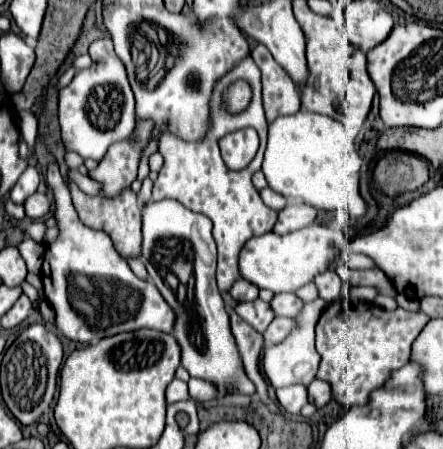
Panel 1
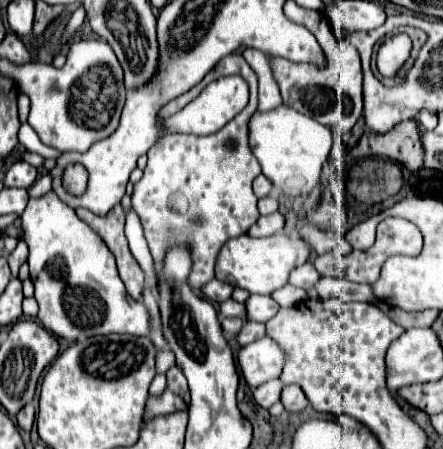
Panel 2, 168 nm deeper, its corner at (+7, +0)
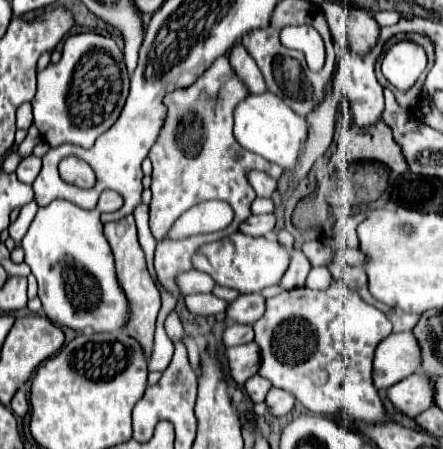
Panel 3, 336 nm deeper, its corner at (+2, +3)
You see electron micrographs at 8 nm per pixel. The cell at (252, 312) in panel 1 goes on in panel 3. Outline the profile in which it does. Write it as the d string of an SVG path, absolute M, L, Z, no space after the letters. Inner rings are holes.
M206 293L206 295L186 295L184 303L188 307L188 311L196 317L208 317L208 315L216 315L222 313L226 309L226 301Z

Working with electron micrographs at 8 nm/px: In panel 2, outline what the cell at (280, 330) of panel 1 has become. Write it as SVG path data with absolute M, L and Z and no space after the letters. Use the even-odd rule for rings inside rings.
M245 322L239 336L237 336L237 342L241 346L253 342L253 340L259 340L265 336L265 324L259 324L259 322Z

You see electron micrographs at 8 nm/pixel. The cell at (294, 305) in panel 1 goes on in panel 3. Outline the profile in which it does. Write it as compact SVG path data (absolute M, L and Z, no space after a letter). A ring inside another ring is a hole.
M260 293L250 295L238 295L228 307L226 307L226 323L242 323L252 325L262 317L264 311L264 297Z

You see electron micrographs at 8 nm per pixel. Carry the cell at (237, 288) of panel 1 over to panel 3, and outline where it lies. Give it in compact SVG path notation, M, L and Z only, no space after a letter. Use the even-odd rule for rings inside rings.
M186 271L182 275L176 277L178 289L182 291L182 295L188 293L210 293L216 285L210 281L208 275L202 275L200 271Z

